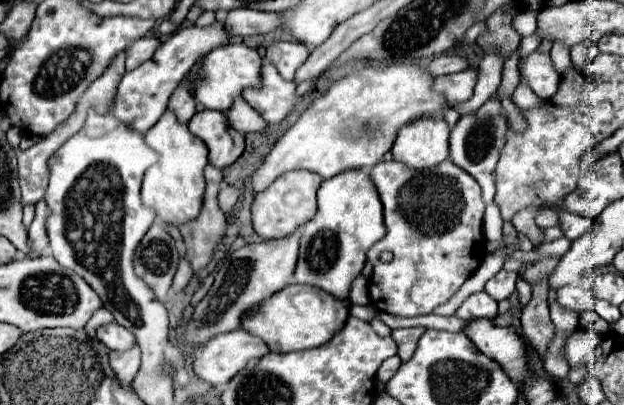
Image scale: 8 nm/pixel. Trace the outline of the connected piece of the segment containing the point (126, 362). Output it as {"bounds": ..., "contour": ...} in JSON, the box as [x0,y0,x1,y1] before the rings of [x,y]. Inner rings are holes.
{"bounds":[108,345,140,385],"contour":[[[134,345],[128,351],[110,351],[108,353],[110,359],[110,367],[114,369],[118,383],[120,385],[130,385],[132,379],[136,377],[138,369],[140,369],[140,349],[138,345]]]}

